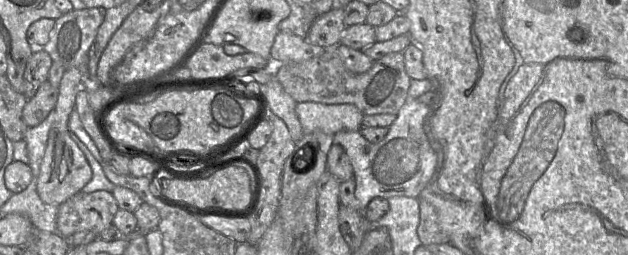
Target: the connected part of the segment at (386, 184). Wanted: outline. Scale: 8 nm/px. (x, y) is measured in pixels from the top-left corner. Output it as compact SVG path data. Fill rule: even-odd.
M407 97L394 122L388 128L387 135L376 144L366 140L359 130L341 130L334 134L333 144L341 145L344 148L353 167L353 177L356 183L354 195L362 205L363 216L368 203L373 198L382 197L387 200L397 196L417 198L432 179L436 169L436 152L430 145L425 132L425 118L430 108L431 106L419 102L417 99Z

